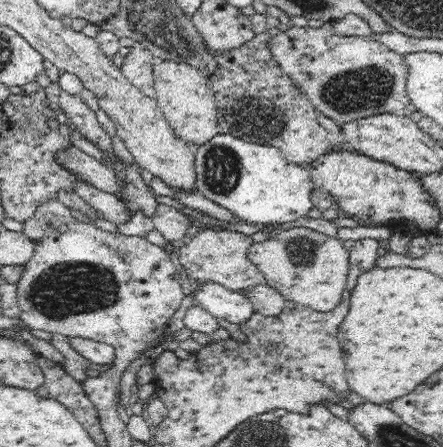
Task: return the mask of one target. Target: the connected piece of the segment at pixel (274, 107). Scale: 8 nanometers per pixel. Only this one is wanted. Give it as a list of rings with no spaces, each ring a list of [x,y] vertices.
[[[271,31],[253,35],[245,44],[215,54],[215,72],[209,78],[218,108],[218,129],[244,142],[279,148],[292,164],[307,166],[328,153],[329,133],[317,121],[318,111],[305,93],[273,60],[268,44]]]

